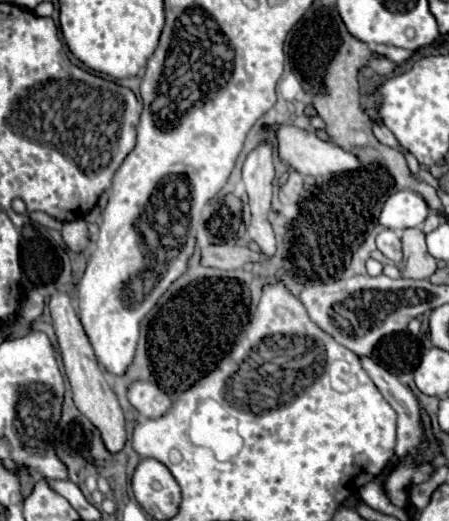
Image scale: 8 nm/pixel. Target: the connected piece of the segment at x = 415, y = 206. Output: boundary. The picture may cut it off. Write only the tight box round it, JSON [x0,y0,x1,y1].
[379,190,427,230]

